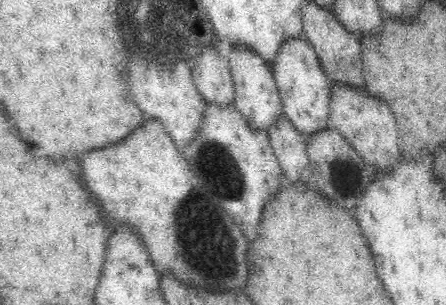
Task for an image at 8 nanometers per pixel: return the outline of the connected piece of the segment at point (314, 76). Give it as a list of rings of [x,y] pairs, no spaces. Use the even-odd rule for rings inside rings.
[[[304,37],[284,42],[272,68],[273,78],[281,96],[283,116],[306,139],[330,126],[330,83],[311,44]]]

